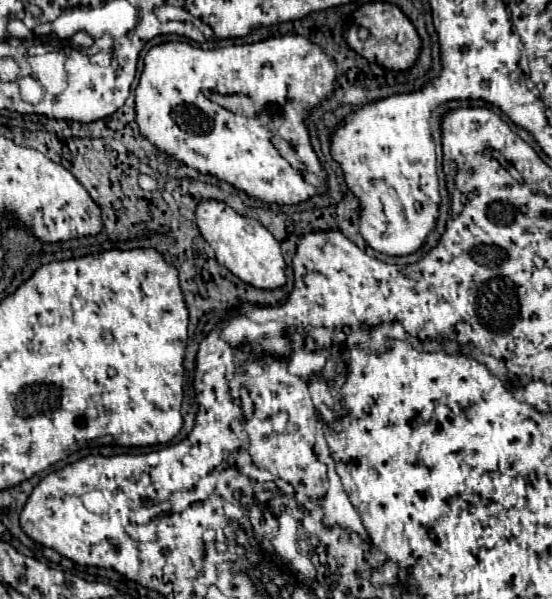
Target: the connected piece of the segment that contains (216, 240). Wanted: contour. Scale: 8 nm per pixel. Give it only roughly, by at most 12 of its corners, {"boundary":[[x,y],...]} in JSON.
{"boundary":[[224,201],[196,207],[218,263],[244,283],[286,283],[280,243]]}

